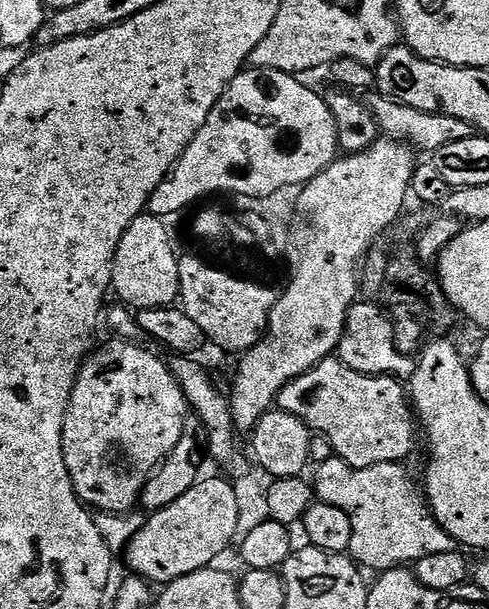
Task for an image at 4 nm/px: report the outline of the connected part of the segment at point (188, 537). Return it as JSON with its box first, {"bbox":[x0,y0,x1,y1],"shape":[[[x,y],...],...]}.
{"bbox":[122,478,241,585],"shape":[[[201,478],[174,505],[166,505],[145,518],[142,529],[134,533],[122,555],[133,576],[147,579],[152,585],[167,585],[178,577],[213,566],[215,559],[231,545],[232,538],[234,543],[241,530],[240,499],[232,488],[235,486],[227,478],[219,478]]]}

